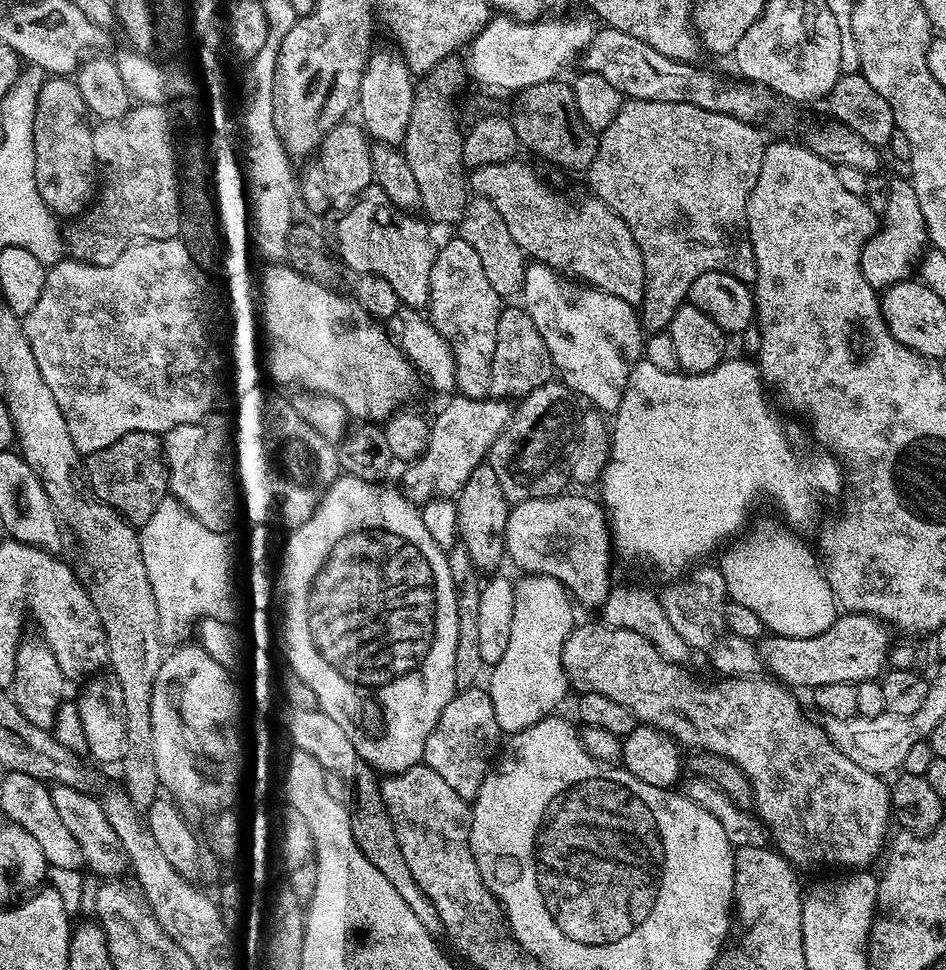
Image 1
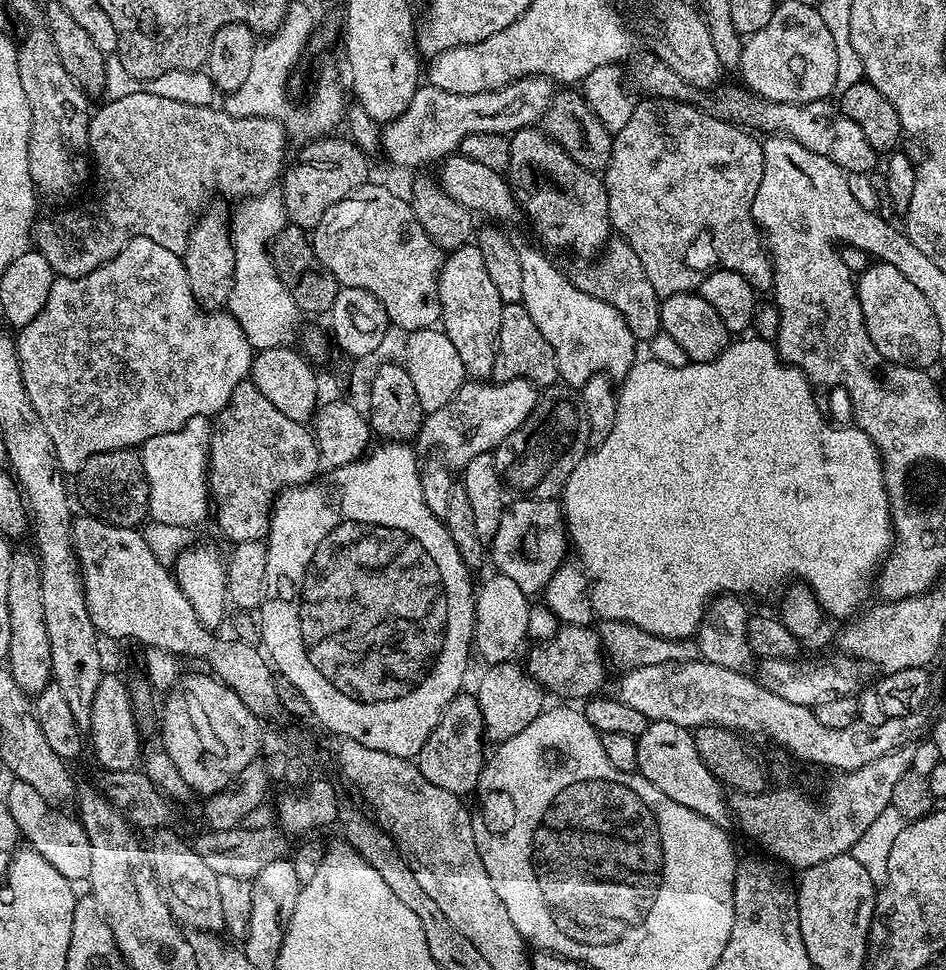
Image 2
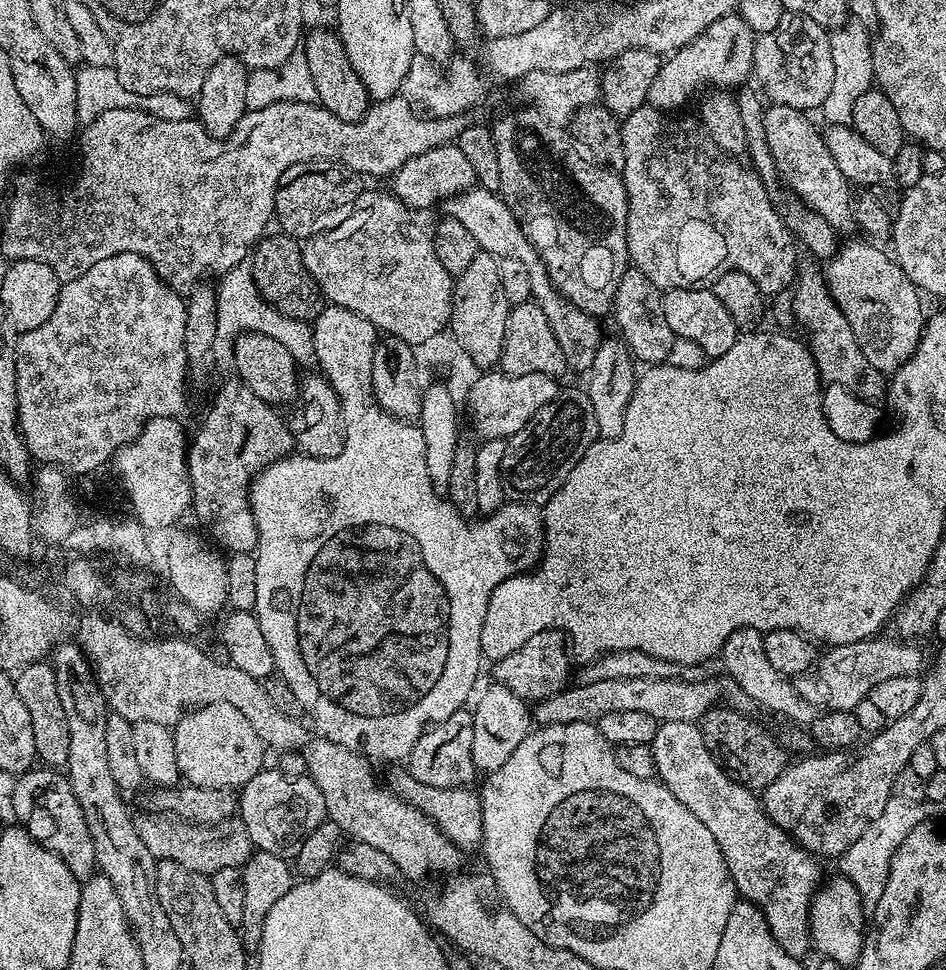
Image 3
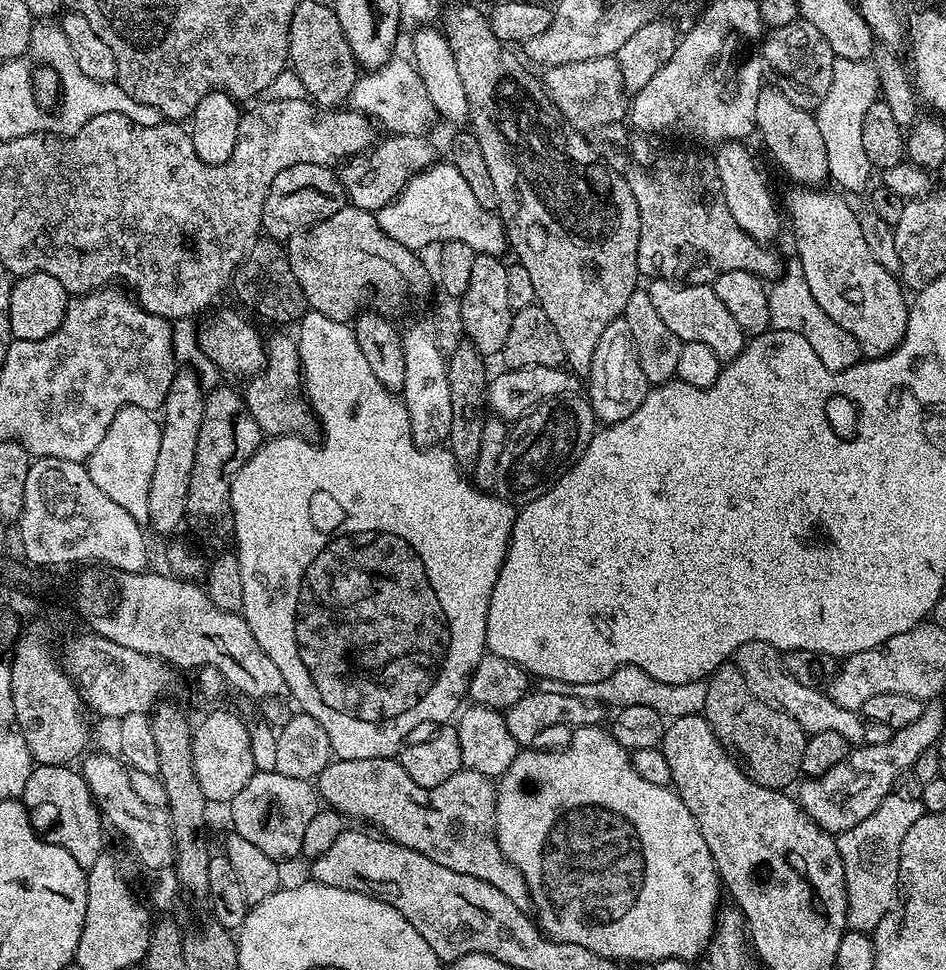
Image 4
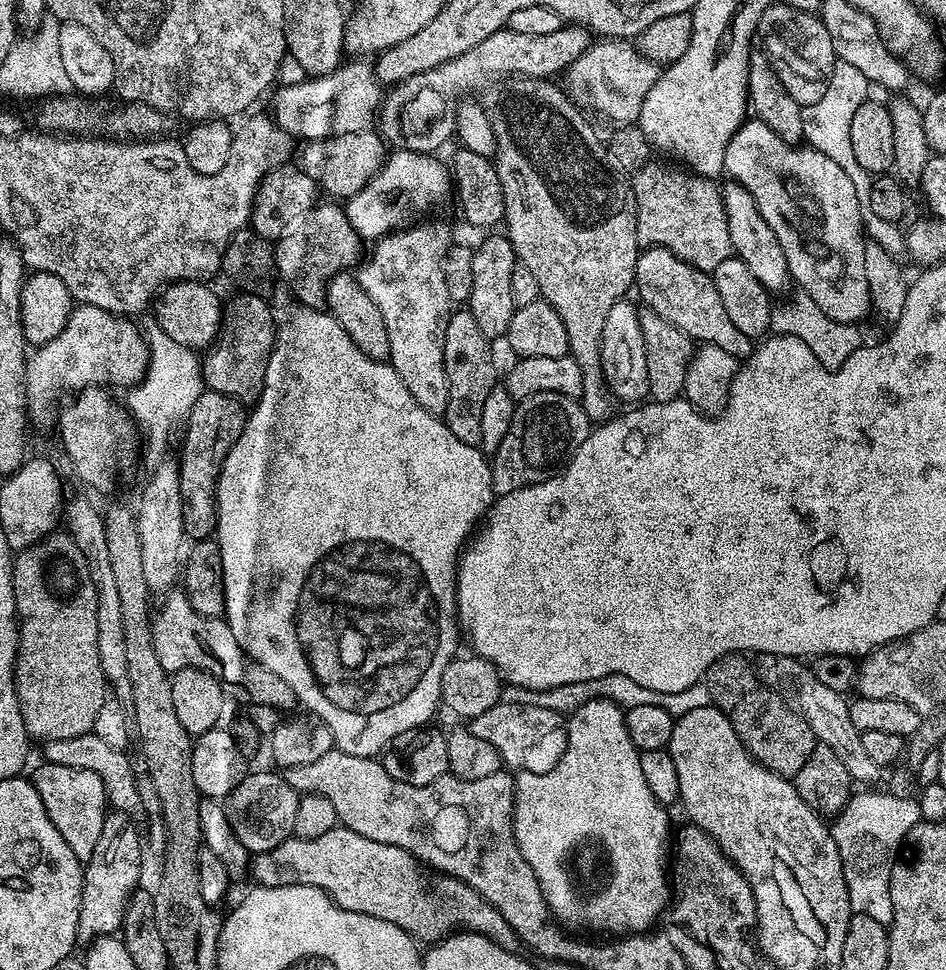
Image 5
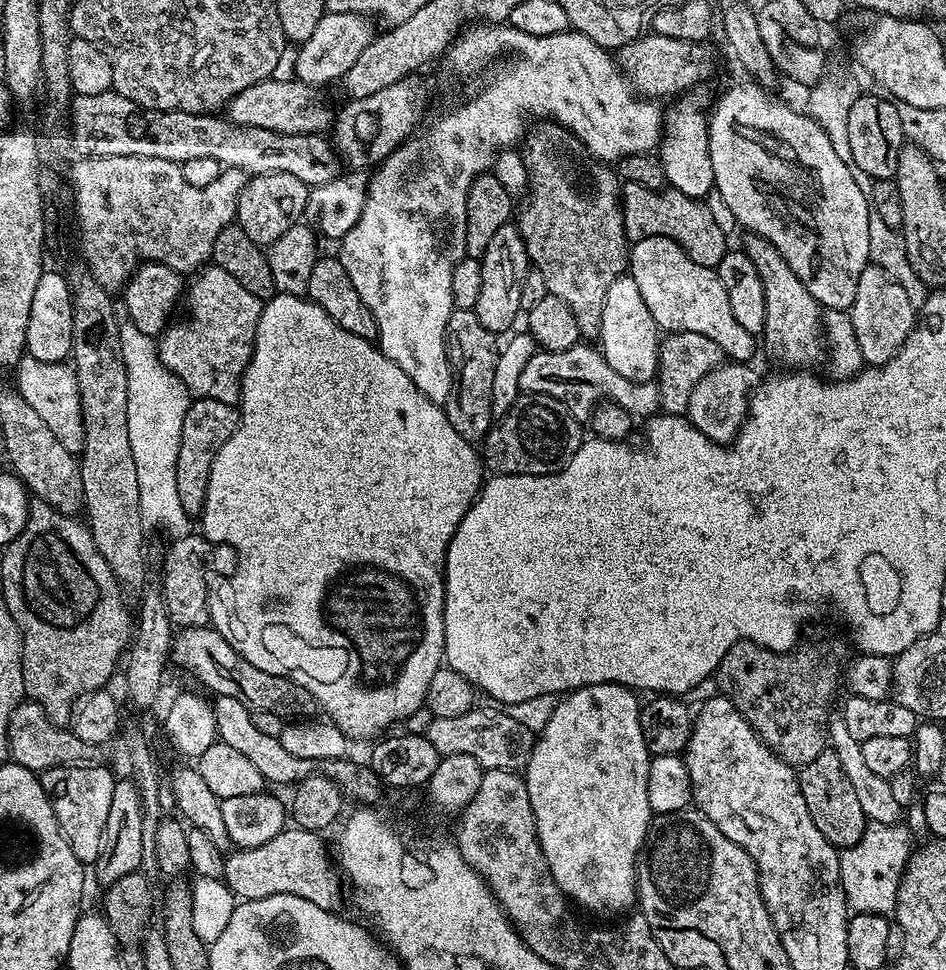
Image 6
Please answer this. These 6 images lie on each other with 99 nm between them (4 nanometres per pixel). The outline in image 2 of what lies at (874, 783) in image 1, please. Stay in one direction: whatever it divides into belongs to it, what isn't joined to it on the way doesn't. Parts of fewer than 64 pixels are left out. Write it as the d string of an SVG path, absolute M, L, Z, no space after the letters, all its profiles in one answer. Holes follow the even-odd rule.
M564 624L557 627L554 635L547 637L543 642L536 642L528 652L528 664L526 663L527 675L531 676L545 693L561 696L564 702L584 702L597 695L604 684L604 679L610 673L606 663L606 649L602 643L602 636L595 627L583 624Z

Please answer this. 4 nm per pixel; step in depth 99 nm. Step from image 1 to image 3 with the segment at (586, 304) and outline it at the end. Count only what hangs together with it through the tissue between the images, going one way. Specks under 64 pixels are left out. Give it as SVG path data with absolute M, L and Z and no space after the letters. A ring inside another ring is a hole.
M473 186L466 192L460 192L450 200L443 201L443 211L449 216L453 216L474 238L477 249L488 252L491 256L516 256L526 266L526 271L530 273L530 290L532 300L546 314L550 322L550 330L554 330L554 338L558 338L558 346L562 346L562 354L566 354L569 365L573 369L583 369L592 363L594 354L598 350L602 333L600 333L601 321L588 312L583 312L581 308L576 308L559 292L552 280L548 277L546 266L541 262L540 255L534 250L534 246L522 234L520 223L514 218L510 206L506 206L504 197L479 186Z

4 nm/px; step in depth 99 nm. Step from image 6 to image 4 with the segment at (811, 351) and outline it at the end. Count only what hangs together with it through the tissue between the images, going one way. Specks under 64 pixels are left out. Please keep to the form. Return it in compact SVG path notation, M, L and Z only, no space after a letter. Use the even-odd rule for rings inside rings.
M725 140L715 145L714 159L718 170L718 178L722 182L722 194L726 202L726 210L730 210L734 222L738 222L738 226L742 226L742 230L746 230L752 238L761 242L772 242L772 239L780 232L782 216L781 213L780 216L776 213L776 204L772 201L772 192L768 189L768 180L760 173L760 168L756 165L756 160L752 157L752 152L746 145L748 144L739 140Z

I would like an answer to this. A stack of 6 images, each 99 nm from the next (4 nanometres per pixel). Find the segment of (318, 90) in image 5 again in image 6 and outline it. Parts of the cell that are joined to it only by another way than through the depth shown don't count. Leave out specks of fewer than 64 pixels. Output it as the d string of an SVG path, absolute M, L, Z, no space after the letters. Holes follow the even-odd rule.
M269 78L242 90L242 94L238 94L226 105L227 119L233 124L258 126L262 130L274 130L282 134L298 134L299 132L324 134L333 127L334 112L331 112L322 101L312 97L313 85L304 84L295 78L276 79Z

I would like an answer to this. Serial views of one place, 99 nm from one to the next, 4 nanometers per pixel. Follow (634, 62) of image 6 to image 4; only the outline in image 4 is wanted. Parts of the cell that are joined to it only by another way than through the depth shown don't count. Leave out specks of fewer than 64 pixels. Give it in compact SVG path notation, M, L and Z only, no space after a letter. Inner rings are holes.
M615 56L586 58L586 62L545 68L542 79L554 106L564 115L564 123L574 128L595 130L606 124L621 123L629 115L630 96L624 91L622 70Z

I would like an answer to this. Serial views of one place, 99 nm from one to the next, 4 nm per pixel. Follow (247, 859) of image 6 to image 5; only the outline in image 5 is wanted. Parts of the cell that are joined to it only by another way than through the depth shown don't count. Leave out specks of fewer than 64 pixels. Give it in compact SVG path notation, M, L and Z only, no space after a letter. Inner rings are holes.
M337 826L334 830L326 830L326 834L322 834L319 838L298 838L293 835L288 840L282 842L276 849L272 849L269 852L264 852L257 855L250 864L250 876L257 885L266 888L277 888L278 886L290 886L291 884L301 884L302 886L314 886L320 888L327 894L330 899L340 908L346 910L354 910L355 912L361 912L362 914L370 914L374 918L382 918L386 922L394 922L394 926L398 926L402 930L406 930L417 941L425 942L424 940L432 940L428 942L439 942L444 939L445 936L452 935L453 932L464 929L469 932L481 932L486 938L493 940L498 946L502 946L506 950L516 952L518 948L518 941L516 939L516 932L510 926L510 922L506 922L506 918L498 912L498 910L490 902L478 894L478 890L474 890L470 886L466 886L460 880L454 880L451 878L440 878L440 881L436 884L436 892L432 888L427 888L424 885L424 876L420 873L421 865L418 863L416 857L411 856L406 850L402 850L398 846L386 846L386 842L374 842L370 838L362 838L362 834L354 834L354 830L343 826Z

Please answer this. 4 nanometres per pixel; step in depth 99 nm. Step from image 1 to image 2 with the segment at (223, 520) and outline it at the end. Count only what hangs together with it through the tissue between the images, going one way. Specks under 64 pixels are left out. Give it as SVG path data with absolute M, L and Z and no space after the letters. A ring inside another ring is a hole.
M207 416L190 418L180 428L150 438L139 449L146 474L150 502L148 515L155 523L191 529L210 516L208 490L208 447L212 441L212 420Z

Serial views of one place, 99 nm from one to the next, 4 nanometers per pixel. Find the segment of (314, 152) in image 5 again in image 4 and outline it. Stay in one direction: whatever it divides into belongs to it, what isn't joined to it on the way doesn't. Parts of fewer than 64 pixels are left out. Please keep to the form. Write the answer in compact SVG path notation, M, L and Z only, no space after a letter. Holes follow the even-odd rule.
M388 134L385 137L385 140L383 137L373 144L367 154L353 156L343 161L341 168L344 169L339 169L338 172L351 207L361 208L373 214L393 200L404 189L404 183L411 176L425 172L438 160L435 146L424 136Z

